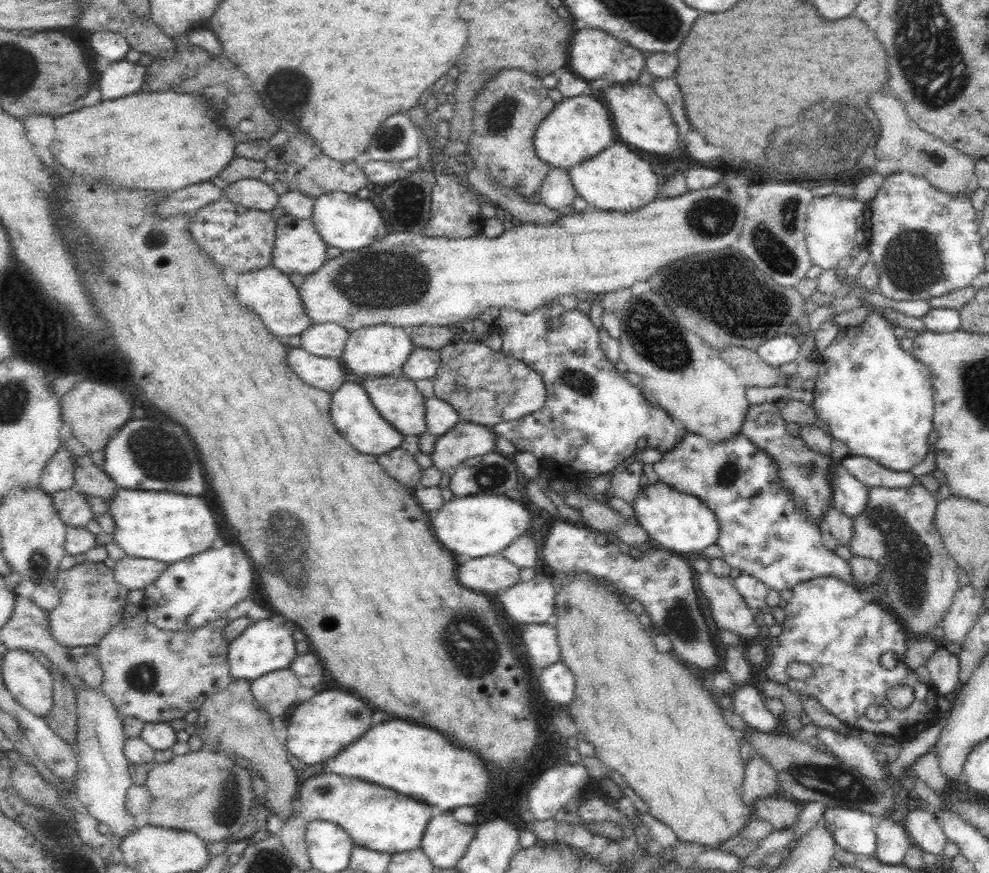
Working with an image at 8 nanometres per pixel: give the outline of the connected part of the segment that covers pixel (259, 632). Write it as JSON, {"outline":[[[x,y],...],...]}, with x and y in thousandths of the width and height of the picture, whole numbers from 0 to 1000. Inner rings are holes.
{"outline":[[[279,708],[265,709],[251,716],[243,729],[232,734],[230,755],[234,774],[237,778],[256,780],[278,767],[292,765],[300,750],[297,737],[301,729],[293,717],[286,712],[279,715]]]}

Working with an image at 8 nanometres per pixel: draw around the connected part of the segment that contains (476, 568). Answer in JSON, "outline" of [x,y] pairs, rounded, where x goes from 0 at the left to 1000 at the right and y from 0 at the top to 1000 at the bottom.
{"outline":[[[505,635],[464,643],[462,663],[470,675],[479,678],[504,678],[526,666],[527,652]]]}

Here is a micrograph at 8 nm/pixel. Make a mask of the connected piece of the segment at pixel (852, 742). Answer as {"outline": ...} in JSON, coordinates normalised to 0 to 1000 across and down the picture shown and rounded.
{"outline":[[[829,833],[827,836],[829,856],[841,861],[855,876],[868,881],[876,891],[884,897],[891,897],[896,891],[894,875],[888,873],[885,860],[873,852],[867,844],[858,845],[845,841],[839,834]]]}

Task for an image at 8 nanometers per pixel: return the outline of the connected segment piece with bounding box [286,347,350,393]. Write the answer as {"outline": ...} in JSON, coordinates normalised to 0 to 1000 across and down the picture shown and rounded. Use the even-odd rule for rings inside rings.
{"outline":[[[305,397],[292,399],[289,414],[307,439],[333,450],[354,434],[343,411],[315,408]]]}

